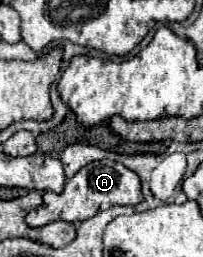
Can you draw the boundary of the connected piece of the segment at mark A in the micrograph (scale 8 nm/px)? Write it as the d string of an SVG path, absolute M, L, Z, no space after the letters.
M98 160L98 162L84 166L72 180L68 180L62 194L54 194L46 190L42 198L44 198L42 206L36 206L26 216L26 224L30 228L40 228L56 220L84 222L92 218L94 214L108 210L112 206L118 206L118 204L136 206L138 202L142 202L142 192L140 192L140 178L132 170L112 160Z

